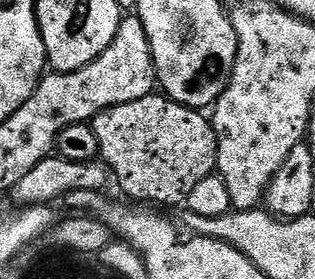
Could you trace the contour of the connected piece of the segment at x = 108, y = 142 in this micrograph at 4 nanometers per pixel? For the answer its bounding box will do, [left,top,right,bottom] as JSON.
[93,92,217,206]

